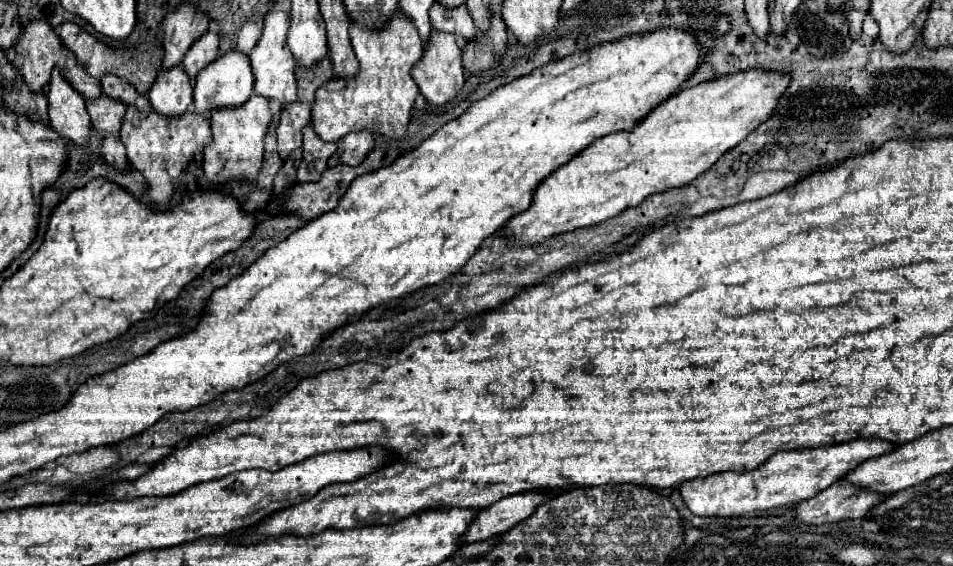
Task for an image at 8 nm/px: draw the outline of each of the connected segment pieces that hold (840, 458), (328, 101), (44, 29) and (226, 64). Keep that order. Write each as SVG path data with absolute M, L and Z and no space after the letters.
M856 439L844 445L830 445L820 449L780 451L774 453L764 465L746 473L718 473L700 479L684 481L680 487L686 507L698 517L742 517L754 511L792 505L814 497L822 489L836 483L850 469L862 461L892 451L894 445L880 439Z
M396 13L388 27L380 31L350 25L350 39L360 61L360 73L354 79L332 79L316 91L310 123L314 133L322 141L334 143L352 131L370 131L394 141L406 137L414 101L420 93L410 71L424 55L424 41L402 13Z
M32 21L24 27L22 31L22 37L20 41L6 51L6 59L8 63L12 63L24 77L24 83L28 85L28 89L32 93L44 93L44 87L50 83L50 75L52 75L52 69L58 67L62 77L88 101L88 99L96 99L100 97L100 83L98 79L94 79L92 75L88 75L74 59L72 53L66 51L66 47L60 43L56 31L46 23L46 21Z
M230 51L198 73L194 87L194 113L210 117L214 109L236 109L252 97L252 87L254 87L254 75L248 57Z

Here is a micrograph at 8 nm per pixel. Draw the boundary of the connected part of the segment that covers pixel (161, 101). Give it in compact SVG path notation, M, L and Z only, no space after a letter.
M182 67L162 71L148 91L150 105L164 117L180 117L192 105L192 85Z

